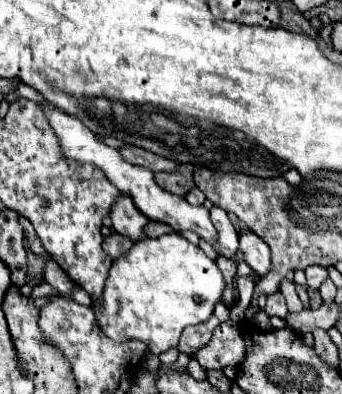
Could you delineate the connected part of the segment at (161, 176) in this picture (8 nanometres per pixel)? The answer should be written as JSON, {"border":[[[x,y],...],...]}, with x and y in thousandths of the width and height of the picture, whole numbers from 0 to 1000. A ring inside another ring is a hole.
{"border":[[[532,419],[515,439],[456,439],[456,464],[515,495],[544,495],[556,480],[567,480],[561,454],[561,419]]]}

